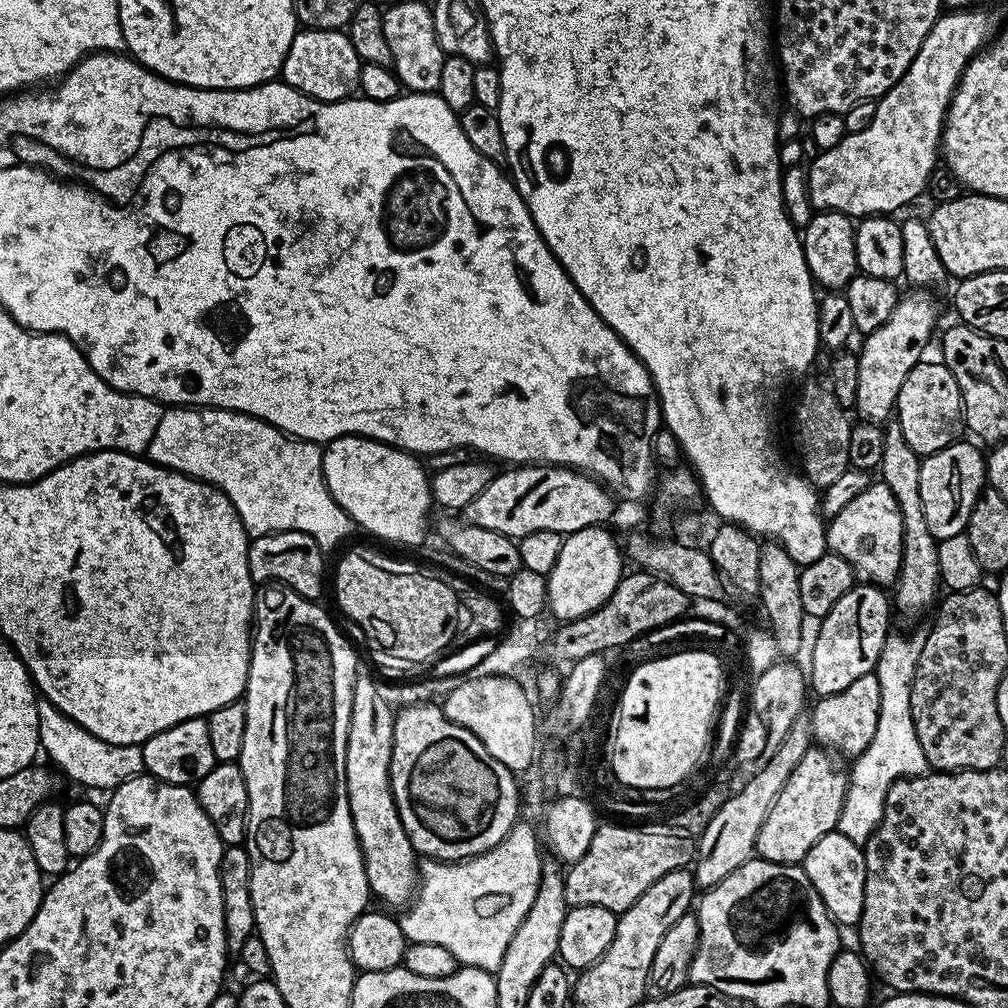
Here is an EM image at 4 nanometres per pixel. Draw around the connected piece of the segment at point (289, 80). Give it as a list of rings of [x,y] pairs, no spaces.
[[[304,28],[297,31],[294,42],[290,42],[290,50],[284,59],[282,80],[283,83],[297,88],[306,96],[313,96],[316,100],[346,100],[357,91],[361,63],[354,46],[343,31]]]

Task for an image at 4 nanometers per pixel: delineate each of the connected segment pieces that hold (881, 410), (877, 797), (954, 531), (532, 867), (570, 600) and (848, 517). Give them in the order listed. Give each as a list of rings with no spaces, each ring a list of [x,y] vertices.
[[[912,290],[912,293],[901,295],[900,301],[894,306],[894,314],[878,326],[878,330],[867,333],[863,337],[864,349],[858,352],[858,394],[854,405],[861,421],[870,424],[883,425],[895,413],[898,402],[898,390],[902,390],[902,382],[906,382],[906,374],[914,370],[914,366],[921,363],[924,347],[936,328],[936,304],[932,301],[932,294],[926,290]]]
[[[923,631],[912,632],[905,640],[896,634],[888,635],[876,663],[874,674],[880,687],[878,730],[874,730],[870,746],[866,746],[866,750],[862,750],[862,754],[851,761],[846,798],[843,799],[842,813],[837,824],[837,831],[861,846],[867,843],[880,824],[886,794],[893,782],[922,776],[929,771],[926,754],[922,754],[922,746],[914,730],[914,718],[910,714],[910,686],[918,666],[918,654],[922,654],[924,637]]]
[[[975,443],[972,444],[947,444],[942,450],[921,459],[922,510],[926,513],[926,526],[930,526],[930,534],[937,542],[965,535],[974,502],[978,502],[986,487],[986,456],[975,448]]]
[[[517,822],[498,846],[481,856],[455,862],[425,859],[418,868],[415,897],[405,916],[399,917],[405,941],[446,946],[459,965],[496,973],[510,938],[534,906],[542,859],[539,847],[537,829],[535,832],[530,825]]]
[[[593,526],[564,536],[562,554],[558,554],[554,570],[546,577],[546,608],[549,613],[552,611],[560,622],[589,616],[594,609],[601,608],[610,598],[610,594],[614,594],[625,575],[626,560],[622,555],[621,545],[607,532],[608,530],[604,526]]]
[[[882,482],[869,483],[868,488],[854,498],[854,502],[848,503],[838,515],[831,517],[826,524],[826,548],[846,558],[857,581],[877,586],[895,585],[902,562],[902,518],[898,502],[894,502],[894,494],[890,494],[890,486]]]

